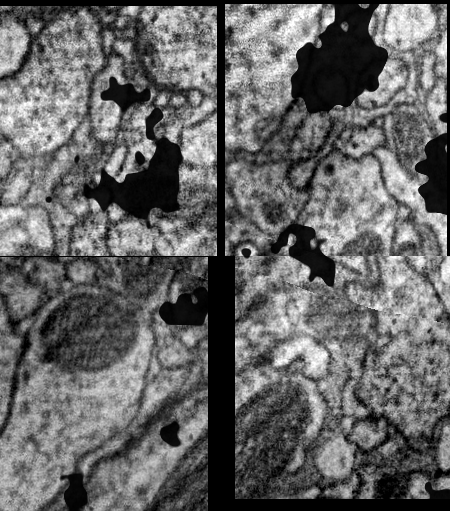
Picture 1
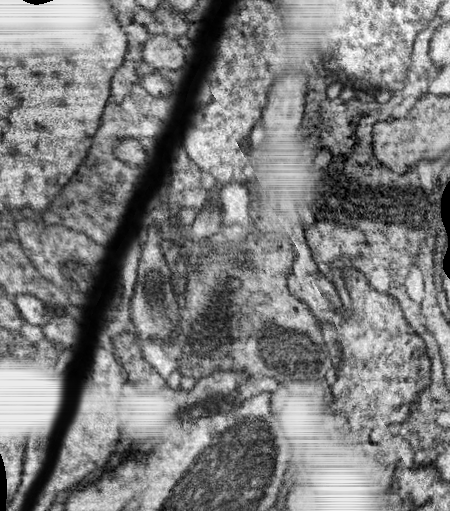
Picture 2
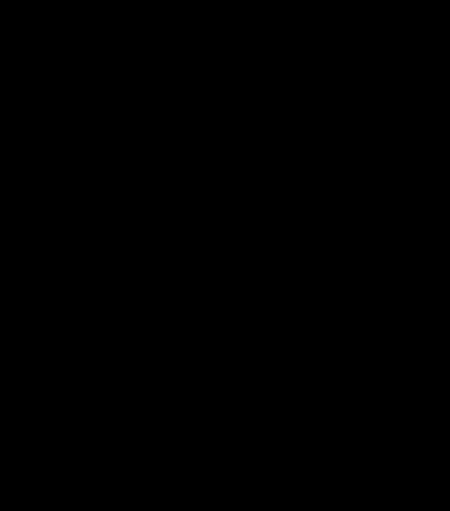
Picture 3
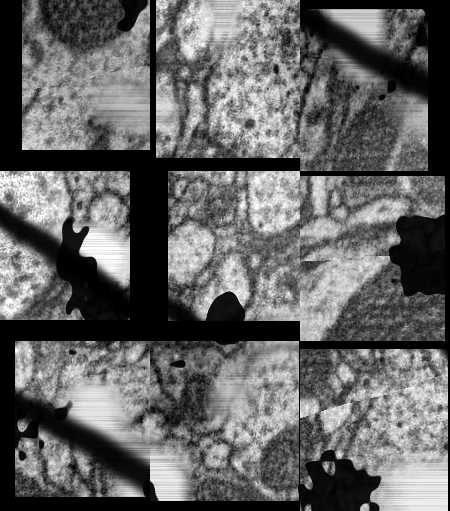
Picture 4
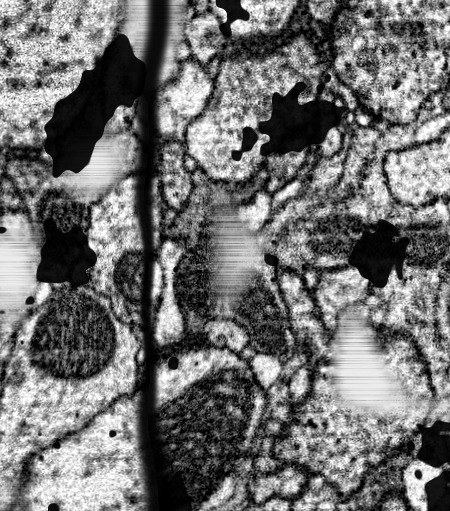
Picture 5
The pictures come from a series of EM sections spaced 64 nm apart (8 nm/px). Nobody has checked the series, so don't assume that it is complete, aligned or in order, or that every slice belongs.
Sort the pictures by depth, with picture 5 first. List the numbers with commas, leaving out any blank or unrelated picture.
5, 4, 2, 1

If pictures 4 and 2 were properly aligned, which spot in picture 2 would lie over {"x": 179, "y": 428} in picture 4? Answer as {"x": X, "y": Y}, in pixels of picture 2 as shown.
{"x": 61, "y": 309}

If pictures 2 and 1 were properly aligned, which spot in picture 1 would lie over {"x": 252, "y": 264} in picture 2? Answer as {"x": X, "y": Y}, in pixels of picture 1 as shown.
{"x": 44, "y": 236}

